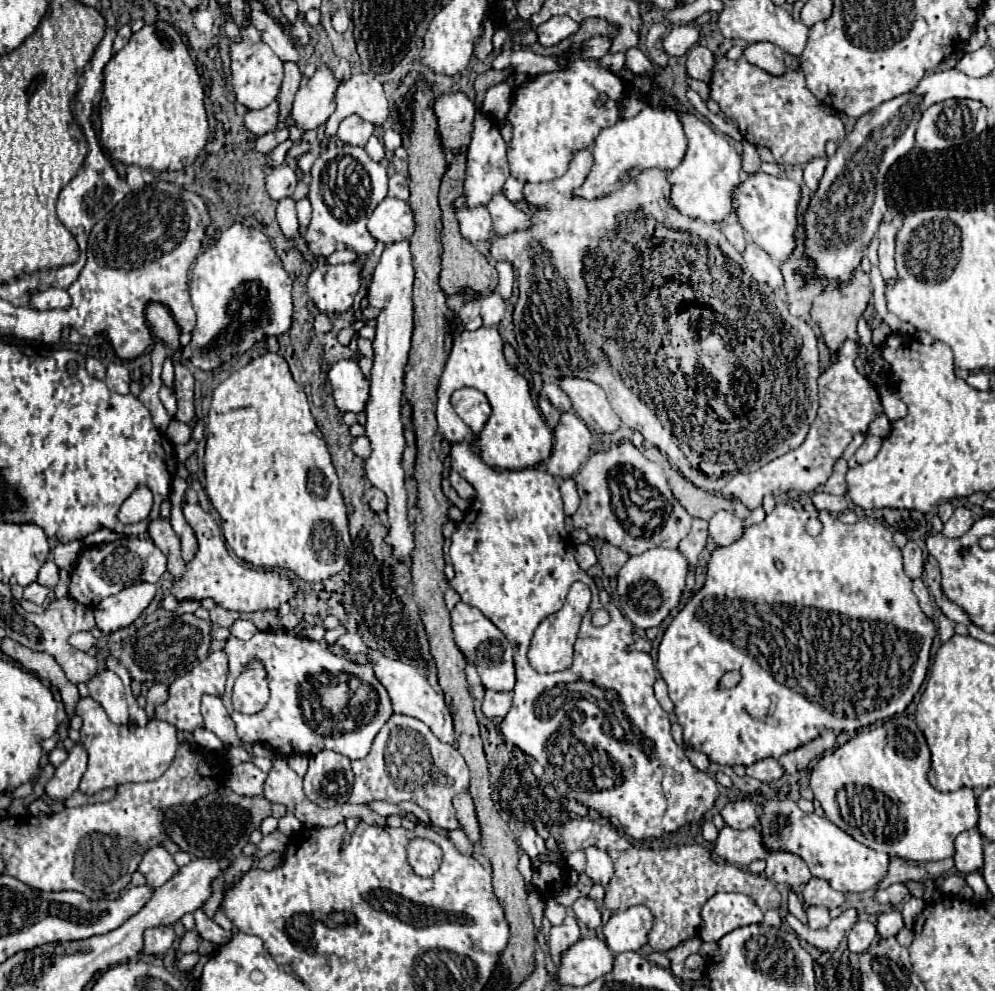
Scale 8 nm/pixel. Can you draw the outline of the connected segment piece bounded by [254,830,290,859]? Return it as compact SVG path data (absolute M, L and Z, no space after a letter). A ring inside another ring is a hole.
M275 830L268 836L265 836L260 843L257 844L257 853L254 855L255 859L260 859L271 852L285 852L287 844L290 839L283 833Z

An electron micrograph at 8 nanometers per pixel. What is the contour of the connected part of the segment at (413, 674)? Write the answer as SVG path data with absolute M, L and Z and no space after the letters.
M367 649L365 659L373 663L375 677L387 689L395 713L403 713L403 715L409 715L409 717L423 721L441 741L453 743L453 739L455 739L453 737L453 717L451 717L451 713L443 701L443 693L433 691L433 687L427 683L427 679L413 665L403 663L399 659L391 659L391 657L383 655L379 649Z

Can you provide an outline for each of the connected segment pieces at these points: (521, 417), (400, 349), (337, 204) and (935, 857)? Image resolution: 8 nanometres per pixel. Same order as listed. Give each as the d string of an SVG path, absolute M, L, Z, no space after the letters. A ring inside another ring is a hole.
M479 327L477 331L465 329L455 337L437 397L437 423L443 439L447 439L449 443L471 443L473 451L479 453L479 457L489 467L527 469L535 467L541 461L547 461L547 457L551 455L553 431L547 427L539 407L533 403L527 379L507 363L503 355L503 339L495 327ZM461 387L473 387L481 391L491 405L489 421L479 435L471 435L471 429L461 417L457 419L457 413L449 403L451 393Z
M397 241L393 245L387 245L375 271L373 279L369 285L369 305L379 309L377 315L377 327L375 327L375 339L373 339L373 369L369 377L371 393L369 401L365 407L367 415L367 437L371 441L371 457L365 461L365 475L375 485L381 489L387 499L387 515L389 515L389 535L387 543L393 547L393 555L409 561L409 555L413 551L413 533L409 531L409 521L407 521L407 493L403 485L403 467L401 467L401 457L405 449L405 435L403 435L403 423L401 423L401 399L403 399L403 375L405 375L405 365L407 365L409 351L411 348L411 337L413 332L413 259L409 251L409 241Z
M341 141L327 143L311 169L311 185L307 195L313 205L313 217L305 233L311 253L329 257L339 247L345 247L357 255L369 255L377 241L367 231L367 219L385 195L387 175L381 163L371 161L363 147L343 145Z
M895 715L881 725L861 729L845 745L837 747L831 753L825 753L811 769L811 791L821 803L825 817L859 843L875 851L883 851L891 857L913 861L943 861L947 857L953 857L955 837L977 825L979 811L975 793L967 787L951 793L941 793L933 789L927 781L929 767L931 755L923 733L907 715Z

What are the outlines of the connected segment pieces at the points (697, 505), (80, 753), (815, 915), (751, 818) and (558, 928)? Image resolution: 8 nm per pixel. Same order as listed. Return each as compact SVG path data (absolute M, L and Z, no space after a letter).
M665 467L665 473L667 473L667 479L669 479L671 491L675 493L675 499L693 517L711 519L719 509L725 509L725 511L733 511L735 509L735 501L733 499L725 499L725 497L719 497L715 493L709 493L709 491L703 491L703 489L695 487L679 471L675 471L671 467Z
M77 743L69 751L69 757L65 759L65 763L61 763L57 767L53 779L47 783L45 795L49 799L67 799L67 797L71 797L79 787L79 781L85 773L85 767L87 767L87 751Z
M807 907L807 917L809 917L809 927L811 929L827 927L829 921L831 921L827 907Z
M747 799L727 803L723 807L721 815L723 815L723 821L733 829L749 829L749 827L757 825L757 821L759 821L757 807Z
M567 915L563 919L561 925L553 925L551 927L551 935L549 935L549 951L551 951L551 959L555 965L559 965L561 961L561 953L579 941L579 925L577 919Z

